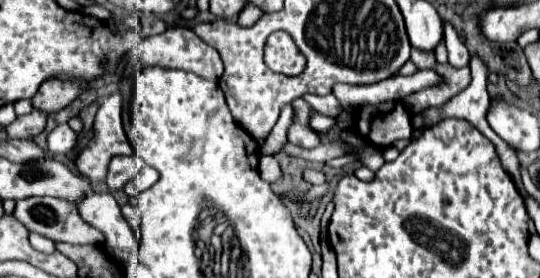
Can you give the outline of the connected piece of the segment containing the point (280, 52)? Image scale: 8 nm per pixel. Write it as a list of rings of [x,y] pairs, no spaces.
[[[273,32],[265,44],[265,64],[279,74],[295,76],[305,70],[305,56],[285,32]]]

